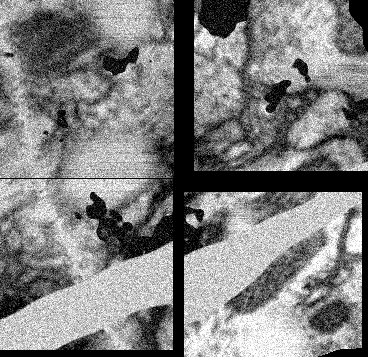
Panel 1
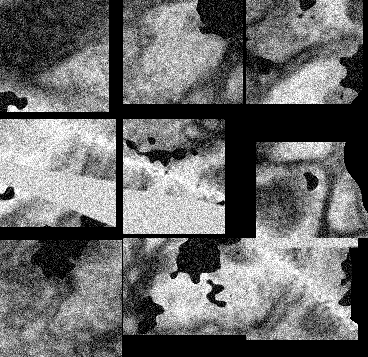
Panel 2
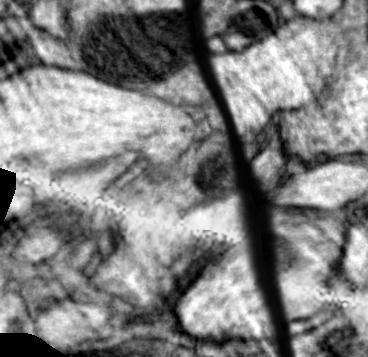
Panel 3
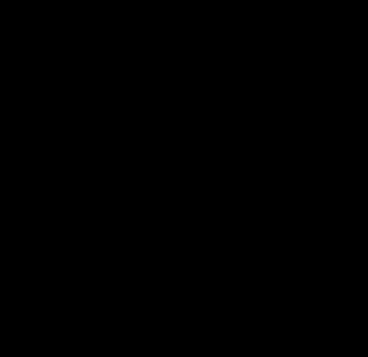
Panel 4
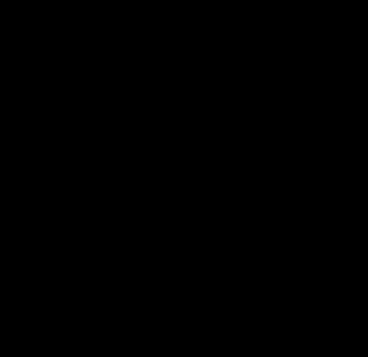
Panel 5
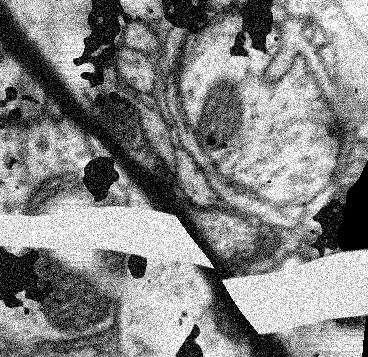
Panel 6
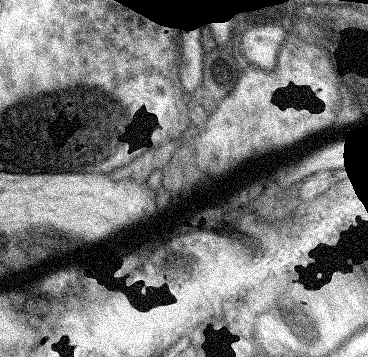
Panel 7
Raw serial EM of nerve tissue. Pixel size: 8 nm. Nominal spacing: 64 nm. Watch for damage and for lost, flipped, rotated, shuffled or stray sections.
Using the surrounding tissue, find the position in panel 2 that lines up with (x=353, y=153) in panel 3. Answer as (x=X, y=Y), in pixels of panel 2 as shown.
(x=337, y=40)

